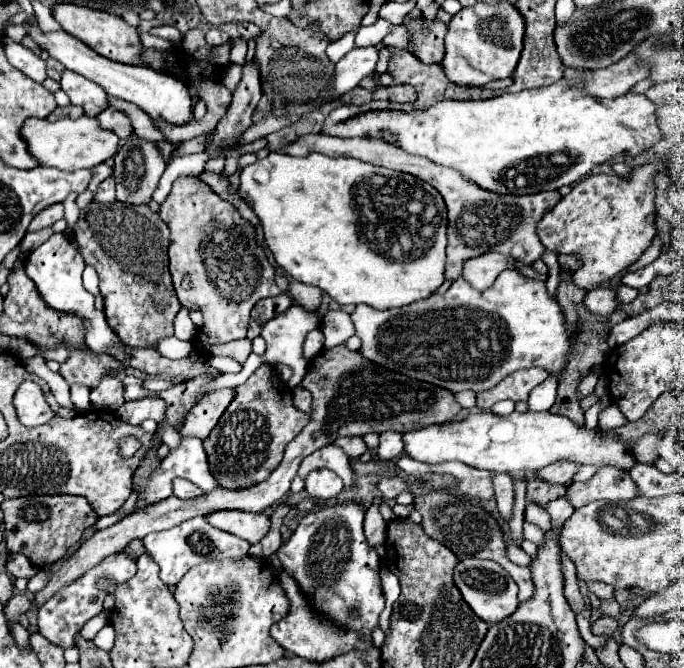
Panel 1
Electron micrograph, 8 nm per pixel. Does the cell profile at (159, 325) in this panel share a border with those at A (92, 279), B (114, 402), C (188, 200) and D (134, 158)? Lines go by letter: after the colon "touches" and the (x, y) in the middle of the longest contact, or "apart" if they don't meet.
A: touches (97, 275)
B: apart
C: touches (168, 259)
D: touches (130, 203)

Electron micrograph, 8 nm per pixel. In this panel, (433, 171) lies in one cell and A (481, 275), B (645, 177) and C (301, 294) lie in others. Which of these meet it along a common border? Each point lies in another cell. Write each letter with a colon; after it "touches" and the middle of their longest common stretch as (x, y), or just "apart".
A: touches (482, 254)
B: touches (541, 219)
C: apart

